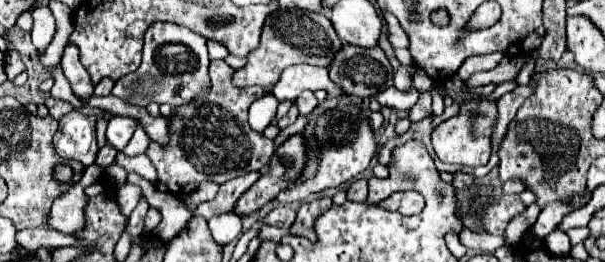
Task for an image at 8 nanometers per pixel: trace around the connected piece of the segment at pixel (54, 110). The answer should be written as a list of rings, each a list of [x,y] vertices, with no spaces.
[[[49,97],[49,99],[45,101],[45,107],[49,109],[49,115],[55,117],[57,121],[59,121],[65,113],[73,111],[73,105],[71,105],[71,103],[65,103],[65,101],[61,101],[61,99],[53,99],[53,97]]]

